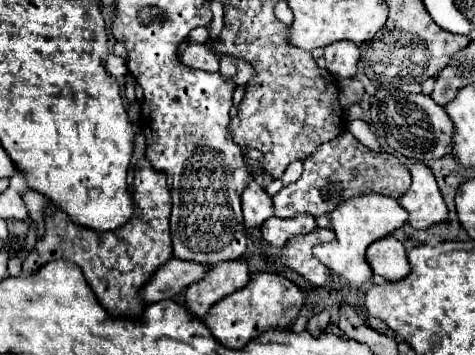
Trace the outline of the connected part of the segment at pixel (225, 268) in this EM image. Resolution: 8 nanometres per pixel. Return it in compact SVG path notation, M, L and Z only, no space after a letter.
M246 259L220 261L212 265L206 275L192 283L186 289L186 307L198 317L204 319L208 309L222 297L242 289L250 281L250 271Z

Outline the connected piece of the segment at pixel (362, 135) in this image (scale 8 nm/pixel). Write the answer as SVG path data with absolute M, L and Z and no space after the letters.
M362 119L348 121L348 123L346 123L346 129L352 131L352 135L354 135L360 143L364 143L366 147L370 147L370 149L374 149L374 151L380 151L380 143L376 141L376 137L374 137L374 133L370 131L370 127L368 127L366 121L362 121Z

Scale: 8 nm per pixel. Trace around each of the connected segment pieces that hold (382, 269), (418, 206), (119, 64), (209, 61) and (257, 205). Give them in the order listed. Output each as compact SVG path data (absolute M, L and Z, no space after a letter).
M394 235L374 241L366 251L366 259L372 271L388 281L398 281L410 273L406 249Z
M416 163L410 165L410 173L412 185L400 199L400 205L408 211L408 223L414 229L426 229L430 225L442 223L448 217L448 207L430 167Z
M108 55L108 61L106 61L106 71L114 77L124 77L128 73L128 67L126 67L126 61L122 57L116 57L116 55Z
M190 43L184 49L180 61L194 69L218 71L218 55L214 55L214 51L210 51L210 47L206 43Z
M250 183L242 193L242 211L248 229L262 227L262 223L274 215L272 199L258 183Z

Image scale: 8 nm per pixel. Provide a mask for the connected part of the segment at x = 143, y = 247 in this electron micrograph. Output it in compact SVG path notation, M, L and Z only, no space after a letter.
M142 159L134 169L132 183L132 199L134 213L130 221L114 231L96 231L84 225L70 221L68 213L60 207L50 205L44 209L44 233L36 241L34 249L28 253L24 261L26 271L36 271L40 265L56 259L76 263L100 303L106 307L110 315L140 315L144 311L142 299L138 295L140 287L152 277L152 273L164 265L172 257L170 243L170 209L172 199L166 185L166 175L152 169L148 159Z

